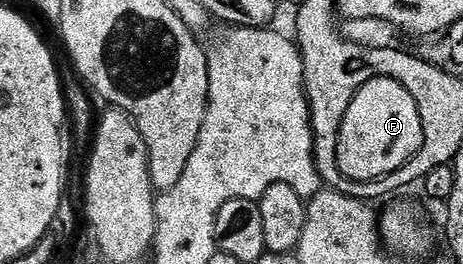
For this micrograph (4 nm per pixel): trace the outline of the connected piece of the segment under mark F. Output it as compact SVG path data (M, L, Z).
M388 76L377 77L357 91L343 115L338 132L338 169L351 181L375 181L400 169L421 148L423 138L423 119L409 90Z

